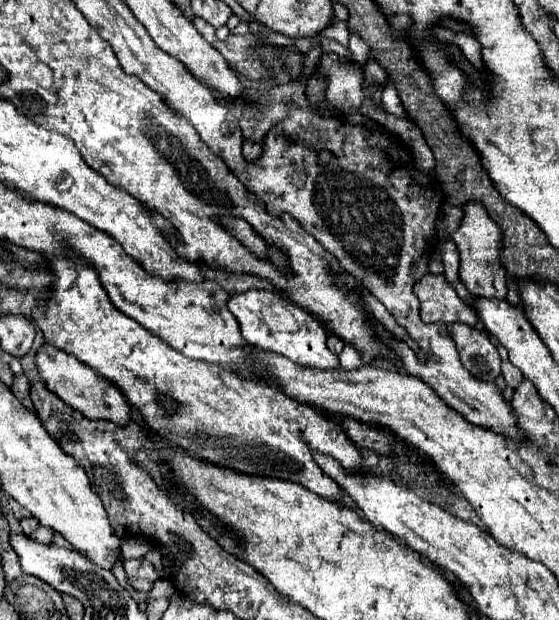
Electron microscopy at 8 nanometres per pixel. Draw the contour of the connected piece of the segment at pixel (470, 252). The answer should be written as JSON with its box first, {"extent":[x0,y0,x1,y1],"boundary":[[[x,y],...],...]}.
{"extent":[451,203,507,299],"boundary":[[[465,203],[463,205],[463,219],[455,233],[451,233],[451,239],[455,241],[459,255],[461,255],[461,267],[459,277],[475,297],[497,297],[505,299],[507,295],[507,271],[501,265],[501,249],[503,249],[503,231],[497,221],[487,213],[487,209],[481,203]]]}

